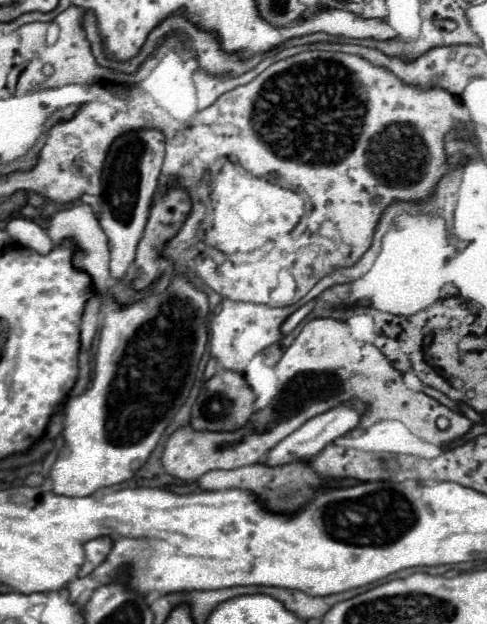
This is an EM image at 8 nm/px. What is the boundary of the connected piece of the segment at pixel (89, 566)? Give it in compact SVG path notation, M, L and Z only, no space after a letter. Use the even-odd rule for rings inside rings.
M100 537L100 539L92 539L84 545L84 551L86 551L86 563L82 565L80 569L80 575L88 575L92 569L96 569L108 555L112 543L108 537Z

